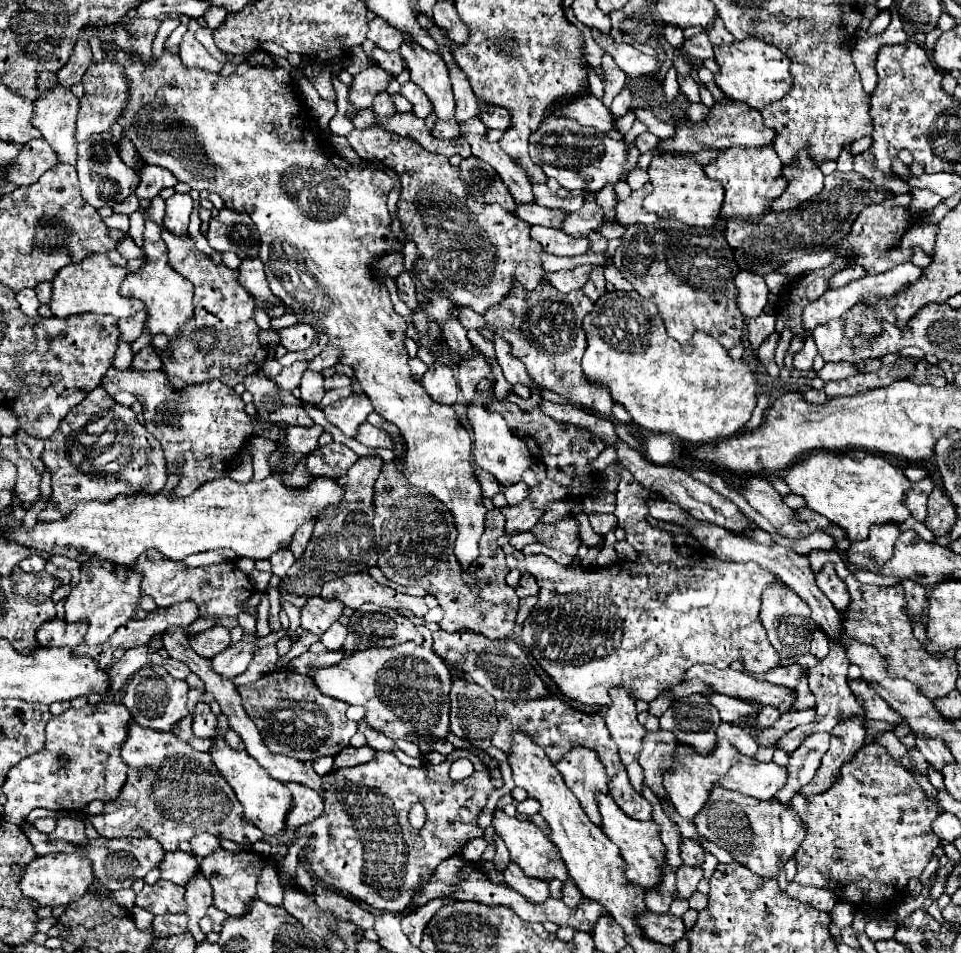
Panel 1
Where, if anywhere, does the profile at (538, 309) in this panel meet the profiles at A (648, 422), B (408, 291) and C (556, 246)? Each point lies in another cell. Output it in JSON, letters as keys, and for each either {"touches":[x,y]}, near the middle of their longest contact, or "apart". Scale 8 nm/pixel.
{"A":{"touches":[583,355]},"B":"apart","C":"apart"}

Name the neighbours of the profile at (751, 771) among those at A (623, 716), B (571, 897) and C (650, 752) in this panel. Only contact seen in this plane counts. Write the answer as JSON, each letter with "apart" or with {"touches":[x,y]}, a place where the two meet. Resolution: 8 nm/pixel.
{"A":"apart","B":"apart","C":{"touches":[669,770]}}

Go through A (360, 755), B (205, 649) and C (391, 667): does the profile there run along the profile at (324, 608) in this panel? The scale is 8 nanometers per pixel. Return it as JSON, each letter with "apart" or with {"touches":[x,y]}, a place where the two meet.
{"A":"apart","B":"apart","C":"apart"}

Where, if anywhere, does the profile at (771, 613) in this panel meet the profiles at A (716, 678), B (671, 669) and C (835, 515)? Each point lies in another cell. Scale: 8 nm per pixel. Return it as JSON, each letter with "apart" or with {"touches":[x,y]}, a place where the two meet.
{"A":"apart","B":{"touches":[761,619]},"C":"apart"}

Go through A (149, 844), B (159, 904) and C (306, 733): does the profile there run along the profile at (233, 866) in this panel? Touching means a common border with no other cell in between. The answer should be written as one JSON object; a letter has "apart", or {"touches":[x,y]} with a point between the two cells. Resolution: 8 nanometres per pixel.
{"A":"apart","B":"apart","C":"apart"}

